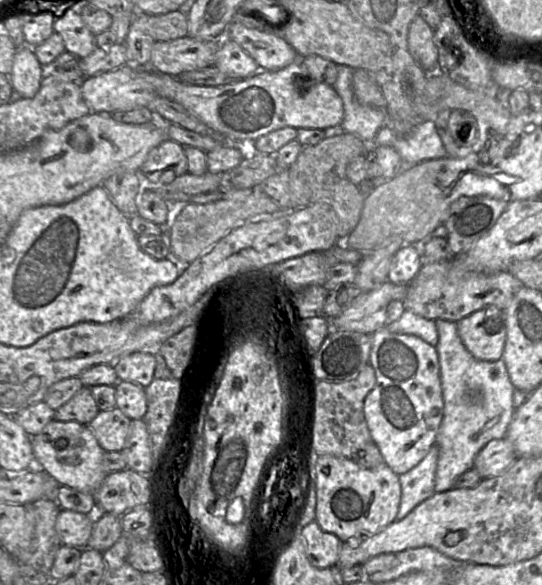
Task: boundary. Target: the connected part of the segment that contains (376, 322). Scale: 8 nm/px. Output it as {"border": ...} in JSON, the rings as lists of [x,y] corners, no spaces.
{"border":[[[389,281],[362,292],[338,317],[331,320],[332,330],[355,331],[372,335],[387,324],[387,306],[392,300],[403,301],[408,286]]]}

